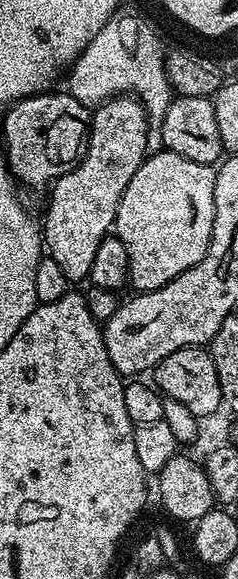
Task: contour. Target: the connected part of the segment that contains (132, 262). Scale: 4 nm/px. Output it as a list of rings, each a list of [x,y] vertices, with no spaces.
[[[165,148],[151,153],[136,169],[136,174],[120,196],[112,229],[124,248],[128,248],[128,282],[131,287],[135,286],[135,291],[160,289],[180,276],[180,272],[195,266],[208,252],[214,227],[215,173],[213,165],[196,164],[196,160],[188,160]]]

